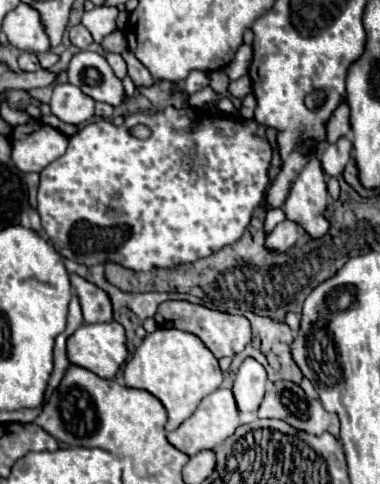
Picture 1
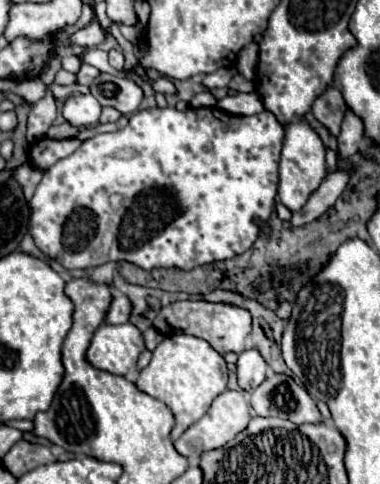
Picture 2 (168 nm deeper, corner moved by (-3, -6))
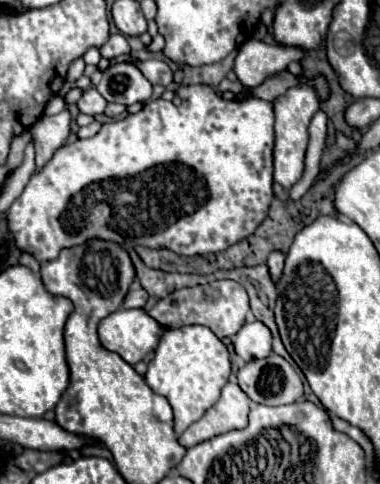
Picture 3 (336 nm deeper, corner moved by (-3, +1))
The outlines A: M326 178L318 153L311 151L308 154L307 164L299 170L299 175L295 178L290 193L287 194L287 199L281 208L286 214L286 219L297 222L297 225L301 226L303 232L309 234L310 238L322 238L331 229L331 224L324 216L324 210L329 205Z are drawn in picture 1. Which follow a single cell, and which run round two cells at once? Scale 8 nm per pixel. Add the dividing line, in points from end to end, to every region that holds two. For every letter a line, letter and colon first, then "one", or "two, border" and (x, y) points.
A: one

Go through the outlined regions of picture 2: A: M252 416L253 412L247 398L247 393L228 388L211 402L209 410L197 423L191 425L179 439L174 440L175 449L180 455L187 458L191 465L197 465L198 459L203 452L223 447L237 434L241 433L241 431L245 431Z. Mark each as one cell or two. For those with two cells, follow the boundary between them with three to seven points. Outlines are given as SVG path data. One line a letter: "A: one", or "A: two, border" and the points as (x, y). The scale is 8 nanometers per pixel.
A: one

